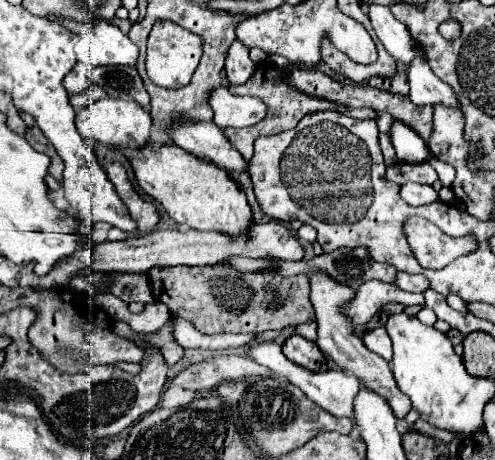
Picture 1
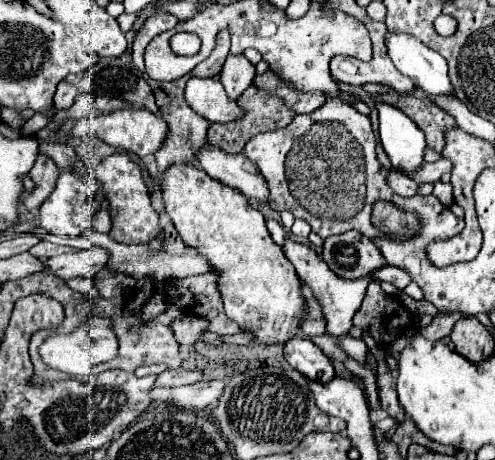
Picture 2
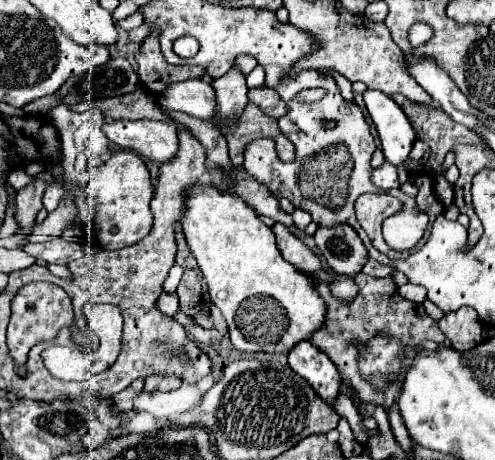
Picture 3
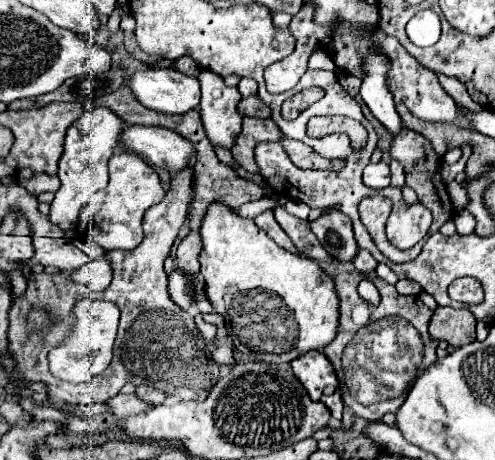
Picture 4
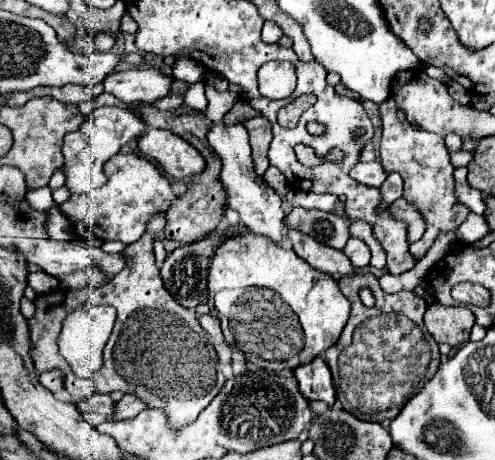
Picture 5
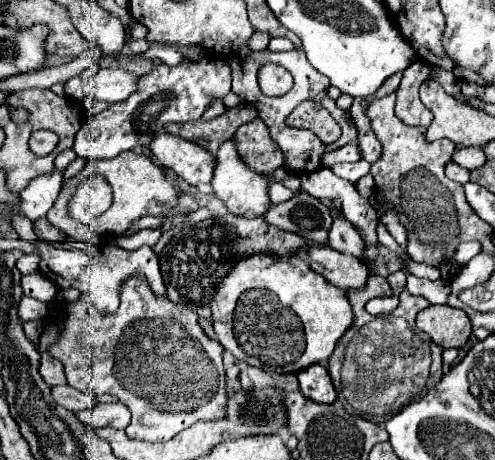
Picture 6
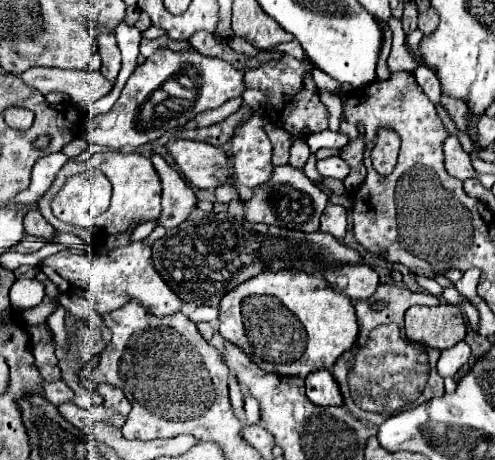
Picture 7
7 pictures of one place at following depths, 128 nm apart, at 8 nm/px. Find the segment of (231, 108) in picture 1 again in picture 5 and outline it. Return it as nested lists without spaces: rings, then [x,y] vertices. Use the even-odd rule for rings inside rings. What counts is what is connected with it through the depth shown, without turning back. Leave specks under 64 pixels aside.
[[[132,68],[110,74],[102,84],[122,102],[154,104],[172,92],[172,80],[158,68]],[[196,82],[196,84],[188,86],[188,90],[184,94],[184,104],[190,106],[190,108],[198,108],[198,110],[206,108],[206,96],[204,96],[202,82]]]

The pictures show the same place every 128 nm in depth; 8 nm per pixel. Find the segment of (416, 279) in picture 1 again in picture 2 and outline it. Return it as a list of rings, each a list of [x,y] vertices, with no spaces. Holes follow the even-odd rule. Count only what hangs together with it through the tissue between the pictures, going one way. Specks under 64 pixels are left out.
[[[394,266],[380,268],[380,272],[374,272],[372,276],[376,276],[376,278],[380,278],[380,280],[386,280],[386,282],[394,284],[398,290],[404,290],[404,288],[412,282],[412,280],[410,280],[410,276],[408,276],[404,270],[394,268]]]

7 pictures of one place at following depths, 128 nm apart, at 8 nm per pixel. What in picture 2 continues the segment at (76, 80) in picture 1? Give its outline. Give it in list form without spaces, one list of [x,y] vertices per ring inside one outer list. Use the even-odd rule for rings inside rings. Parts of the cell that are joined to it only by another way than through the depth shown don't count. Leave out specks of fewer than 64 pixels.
[[[60,82],[60,84],[58,84],[58,90],[56,90],[56,94],[54,94],[54,104],[56,104],[56,108],[60,108],[60,110],[70,108],[72,102],[74,102],[74,96],[76,96],[76,86],[72,86],[72,84],[68,84],[68,82]]]

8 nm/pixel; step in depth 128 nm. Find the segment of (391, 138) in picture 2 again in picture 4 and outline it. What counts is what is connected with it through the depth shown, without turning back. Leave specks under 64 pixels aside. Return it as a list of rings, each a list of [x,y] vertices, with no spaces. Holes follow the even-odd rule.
[[[370,48],[368,56],[364,58],[364,80],[360,96],[364,104],[370,108],[372,116],[386,128],[386,132],[396,136],[404,126],[394,108],[392,94],[384,84],[386,72],[388,72],[388,60],[384,60],[384,56],[376,48]]]

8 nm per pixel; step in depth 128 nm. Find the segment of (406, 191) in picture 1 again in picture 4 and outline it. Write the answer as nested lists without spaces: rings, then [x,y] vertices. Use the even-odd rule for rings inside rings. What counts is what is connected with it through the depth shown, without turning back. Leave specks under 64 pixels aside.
[[[378,162],[378,164],[368,164],[364,168],[364,184],[368,188],[374,190],[382,190],[386,186],[390,186],[390,168],[386,162]]]

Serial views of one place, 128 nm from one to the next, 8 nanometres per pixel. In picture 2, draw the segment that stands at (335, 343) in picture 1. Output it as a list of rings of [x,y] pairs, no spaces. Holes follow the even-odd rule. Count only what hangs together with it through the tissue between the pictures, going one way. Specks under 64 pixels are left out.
[[[288,240],[288,244],[284,244],[284,254],[286,258],[294,264],[296,268],[296,274],[312,288],[312,294],[314,298],[320,302],[322,306],[322,314],[326,318],[326,334],[332,336],[332,338],[338,338],[338,348],[352,360],[356,360],[358,364],[366,366],[366,356],[368,356],[368,348],[364,344],[364,340],[356,340],[348,334],[348,330],[352,328],[352,318],[356,314],[356,310],[360,308],[362,300],[364,300],[364,294],[366,294],[366,288],[370,282],[378,282],[382,286],[382,290],[386,294],[394,294],[396,288],[392,288],[392,284],[388,282],[382,282],[378,278],[372,278],[372,276],[366,276],[366,278],[360,278],[360,280],[340,280],[332,270],[326,268],[324,260],[320,260],[320,256],[308,248],[306,244],[298,244],[298,242],[292,242]]]

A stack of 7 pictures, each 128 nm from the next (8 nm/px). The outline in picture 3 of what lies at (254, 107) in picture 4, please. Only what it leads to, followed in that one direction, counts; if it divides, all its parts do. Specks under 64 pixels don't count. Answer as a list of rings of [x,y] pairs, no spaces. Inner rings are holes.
[[[266,86],[252,88],[248,92],[248,100],[258,104],[262,108],[262,112],[266,112],[272,118],[282,118],[288,112],[286,102],[278,96],[278,92],[274,88],[266,88]]]

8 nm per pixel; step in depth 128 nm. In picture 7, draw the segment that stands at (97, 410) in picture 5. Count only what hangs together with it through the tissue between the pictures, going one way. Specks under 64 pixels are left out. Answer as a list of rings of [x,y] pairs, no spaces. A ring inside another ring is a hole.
[[[62,380],[44,384],[44,394],[46,394],[46,398],[48,398],[52,404],[56,404],[56,406],[60,406],[60,404],[64,404],[64,402],[70,402],[70,400],[74,398],[74,392],[72,392],[72,390],[66,386],[66,382],[62,382]]]

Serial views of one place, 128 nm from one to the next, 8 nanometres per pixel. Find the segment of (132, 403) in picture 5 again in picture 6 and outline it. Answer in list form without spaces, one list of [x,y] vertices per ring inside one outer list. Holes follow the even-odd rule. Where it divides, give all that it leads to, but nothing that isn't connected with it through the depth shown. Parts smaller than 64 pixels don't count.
[[[122,402],[98,404],[96,408],[92,408],[88,412],[78,412],[76,416],[78,416],[80,422],[84,422],[84,424],[88,424],[92,428],[112,426],[112,428],[124,430],[130,424],[130,410]]]

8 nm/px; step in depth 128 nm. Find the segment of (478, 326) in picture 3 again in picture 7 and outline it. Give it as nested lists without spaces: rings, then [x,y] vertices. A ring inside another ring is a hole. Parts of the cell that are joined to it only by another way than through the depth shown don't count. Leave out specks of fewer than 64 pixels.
[[[412,306],[406,312],[406,336],[412,342],[422,342],[438,350],[452,348],[464,340],[466,320],[458,306]]]

